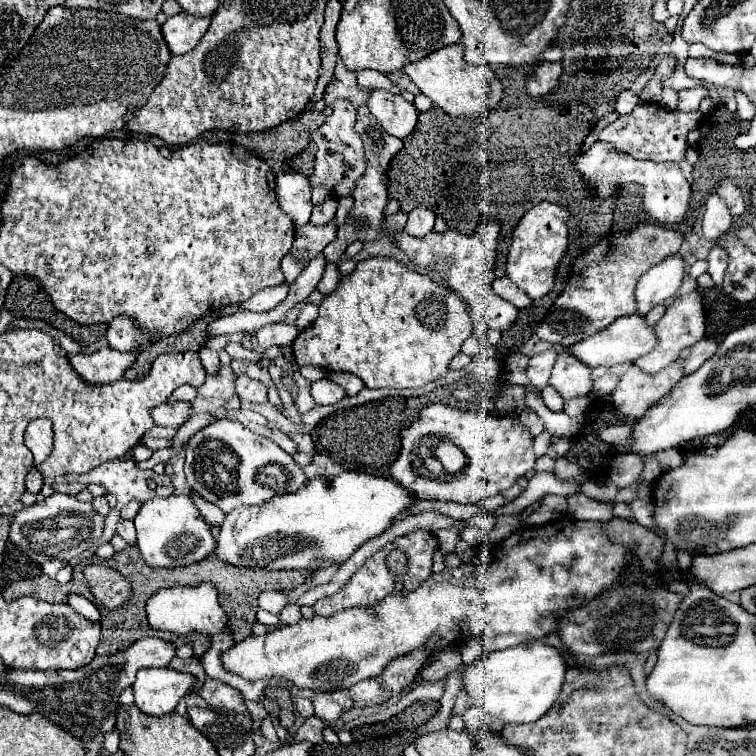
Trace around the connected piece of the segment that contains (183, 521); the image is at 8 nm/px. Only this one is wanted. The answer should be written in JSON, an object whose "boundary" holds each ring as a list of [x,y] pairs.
{"boundary":[[[186,493],[172,497],[156,497],[144,501],[134,517],[138,547],[142,559],[150,567],[184,567],[202,561],[214,549],[214,537],[210,535],[210,527],[194,507],[192,499]]]}

